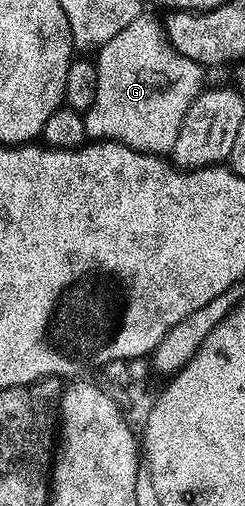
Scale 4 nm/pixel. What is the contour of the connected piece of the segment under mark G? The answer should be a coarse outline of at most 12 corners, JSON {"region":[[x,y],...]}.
{"region":[[140,16],[97,51],[88,139],[170,155],[204,67]]}

